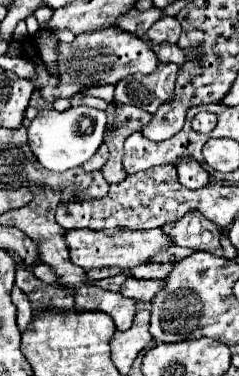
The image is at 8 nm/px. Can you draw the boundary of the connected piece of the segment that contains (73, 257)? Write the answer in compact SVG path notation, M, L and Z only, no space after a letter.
M160 228L138 230L138 232L120 230L114 236L106 236L106 232L96 232L96 230L68 230L66 244L70 250L70 262L88 272L92 268L104 268L104 266L118 266L124 270L146 264L150 256L172 246L172 240Z

